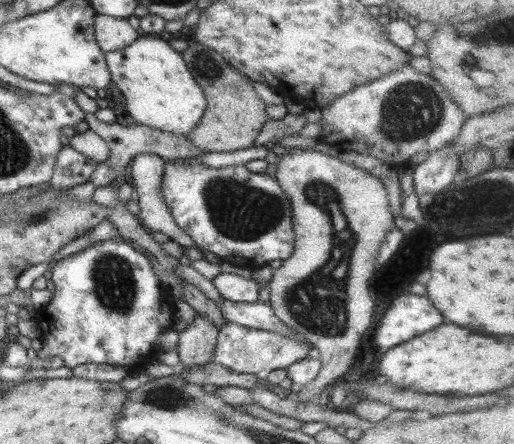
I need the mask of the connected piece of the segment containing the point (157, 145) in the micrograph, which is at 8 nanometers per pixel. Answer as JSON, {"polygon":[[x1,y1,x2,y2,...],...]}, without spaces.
{"polygon":[[86,113,84,120,89,124,90,130,96,132,98,136,101,136,107,142,110,149,110,157,106,161,107,166,116,170,117,180,120,182,126,181,126,178,128,178,128,165,138,154,158,154,165,161,184,161,206,153,204,150,196,148,184,135,150,128,138,123,130,126,122,126,117,123,110,125,107,122,98,120,95,113]]}

